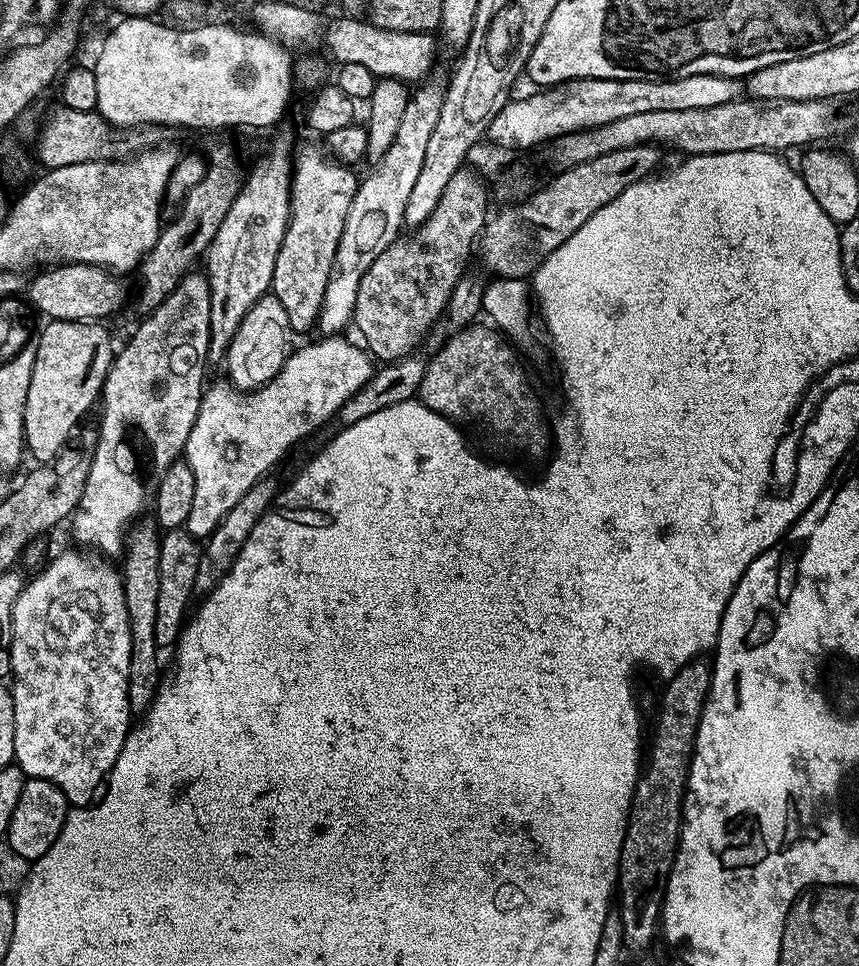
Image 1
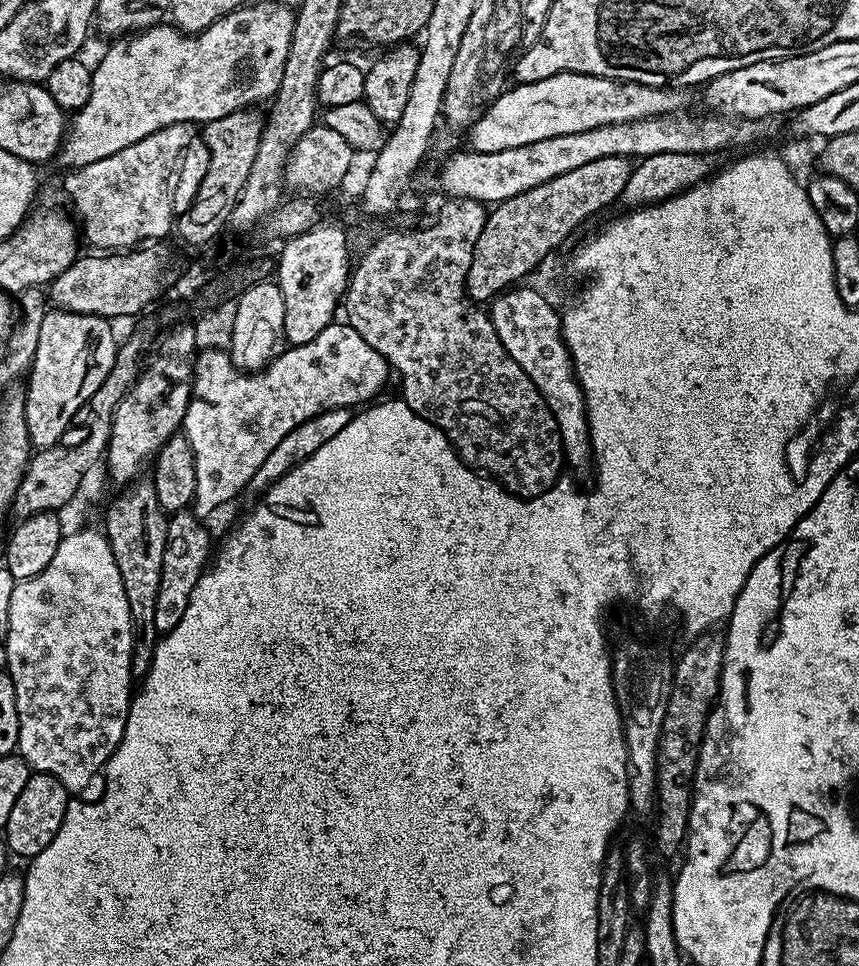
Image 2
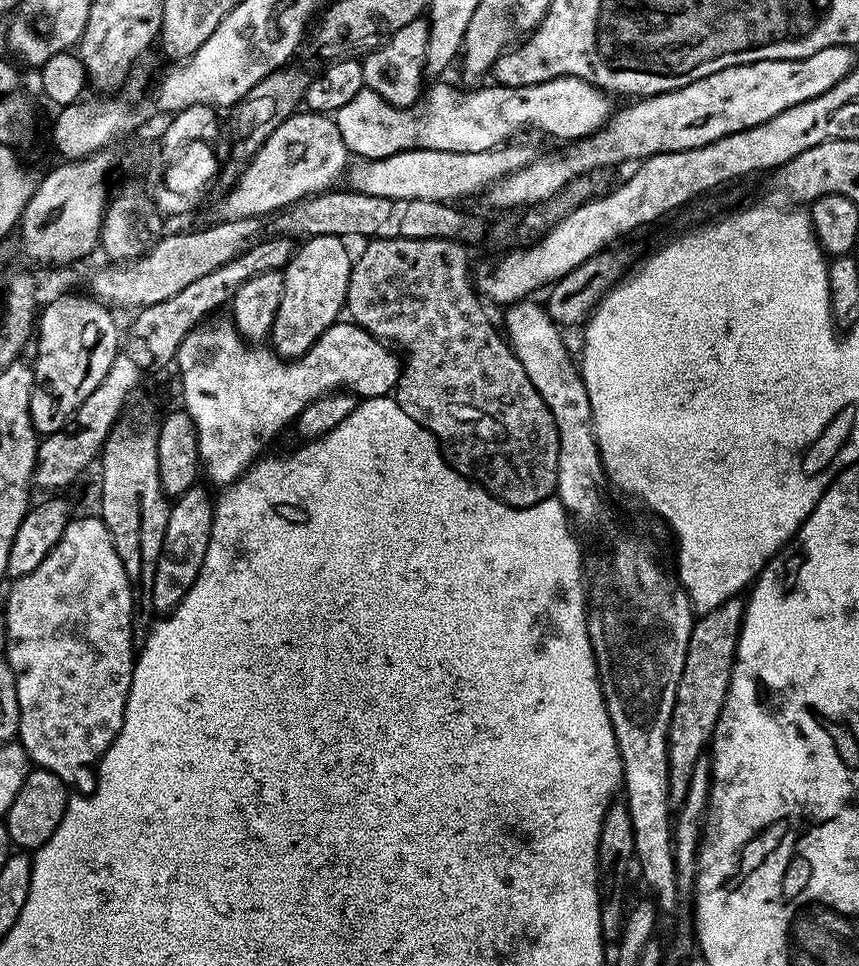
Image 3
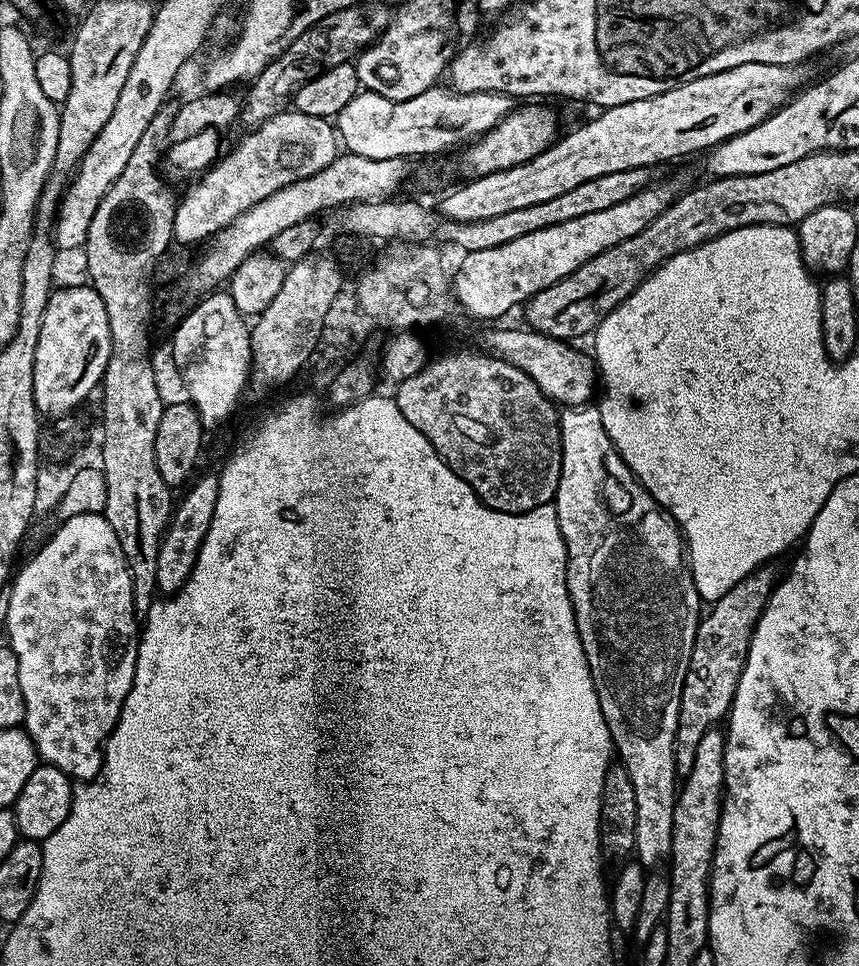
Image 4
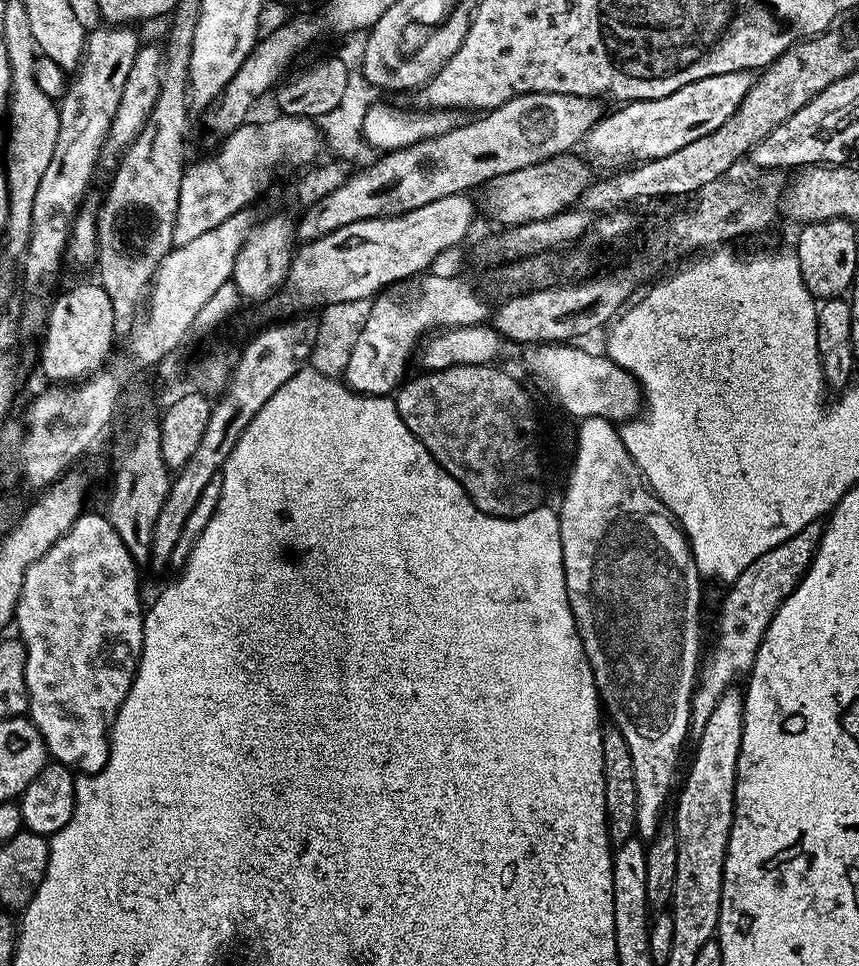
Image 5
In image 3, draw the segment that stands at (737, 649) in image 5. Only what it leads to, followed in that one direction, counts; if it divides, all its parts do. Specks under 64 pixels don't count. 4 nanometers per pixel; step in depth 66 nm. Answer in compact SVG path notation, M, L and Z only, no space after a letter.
M743 599L727 600L722 606L703 613L692 625L686 662L676 683L676 701L668 727L668 800L673 806L683 804L690 790L690 778L694 778L694 766L705 755L726 702L736 643L744 621L744 606Z

